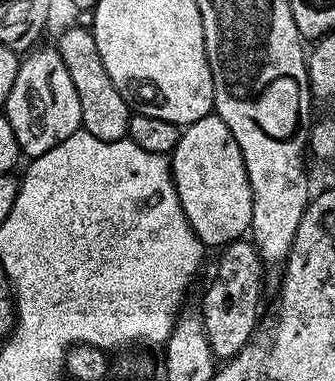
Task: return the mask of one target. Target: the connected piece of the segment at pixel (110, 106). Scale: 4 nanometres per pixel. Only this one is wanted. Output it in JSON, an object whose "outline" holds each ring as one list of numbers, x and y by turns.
{"outline":[[69,24,69,27,58,36,55,49,67,64,67,72,71,72,71,84,75,84,75,92,79,92,79,112,81,125,91,136,99,136,99,140,114,142,126,137,129,132,131,107,129,101,122,96,119,88,111,84,111,76,107,76,107,67,99,57,99,47,95,45,92,30]]}

